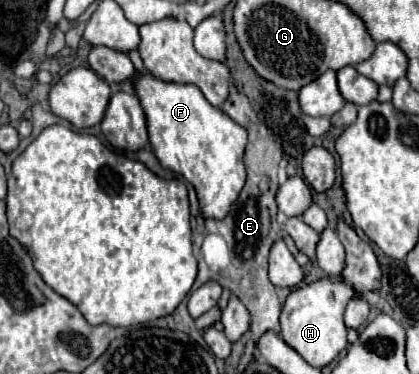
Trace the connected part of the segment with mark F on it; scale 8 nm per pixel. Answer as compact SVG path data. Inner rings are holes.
M137 74L137 96L147 116L147 130L153 152L163 168L177 172L193 184L199 200L201 218L225 218L231 202L239 198L247 170L243 152L247 146L247 130L233 122L223 110L213 108L201 90L193 84L175 84Z

